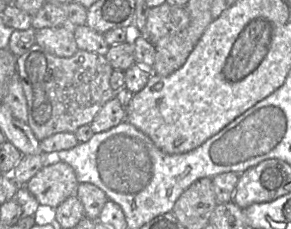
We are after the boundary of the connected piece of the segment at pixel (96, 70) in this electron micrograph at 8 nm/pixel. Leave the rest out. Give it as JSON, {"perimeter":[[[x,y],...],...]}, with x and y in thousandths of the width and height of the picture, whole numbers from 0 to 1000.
{"perimeter":[[[120,192],[58,245],[55,275],[93,437],[93,541],[134,616],[306,546],[357,454],[395,424],[378,371],[392,301],[357,240],[268,214],[244,249],[199,249]]]}

